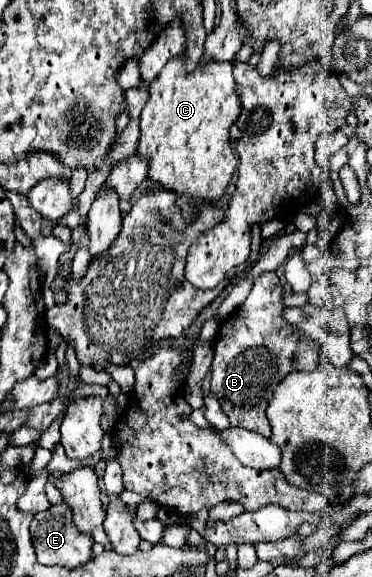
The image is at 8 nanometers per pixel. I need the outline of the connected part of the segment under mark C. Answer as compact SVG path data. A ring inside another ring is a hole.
M185 51L177 57L171 57L163 71L149 83L149 101L141 113L141 133L137 151L151 161L149 177L161 187L173 189L179 195L179 207L183 207L185 219L193 219L193 205L201 201L217 201L233 177L237 159L229 141L229 129L239 117L241 103L235 91L231 61L201 61L195 71L185 71L185 59Z

